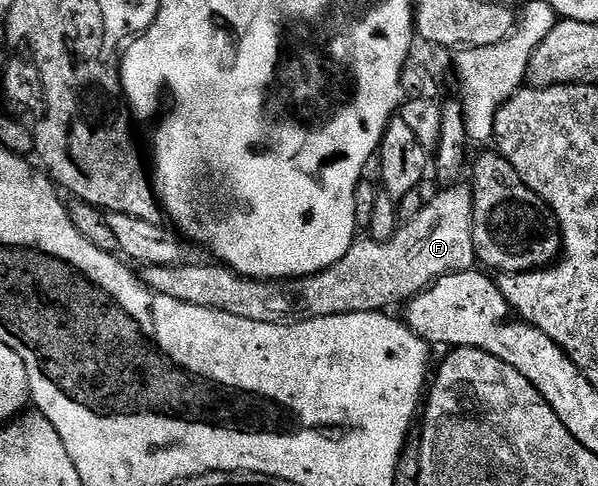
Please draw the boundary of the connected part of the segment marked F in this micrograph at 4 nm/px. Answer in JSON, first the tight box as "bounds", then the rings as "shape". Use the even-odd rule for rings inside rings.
{"bounds":[144,186,476,324],"shape":[[[446,186],[442,193],[435,198],[434,201],[423,203],[420,214],[416,214],[416,218],[405,221],[395,232],[393,238],[388,242],[381,244],[369,238],[355,239],[354,244],[348,250],[348,254],[344,254],[344,258],[340,258],[340,262],[336,262],[332,266],[325,268],[323,272],[317,272],[311,276],[300,276],[297,280],[254,280],[251,276],[241,276],[239,272],[233,272],[230,268],[223,266],[218,262],[210,262],[210,265],[189,264],[183,262],[173,264],[172,266],[149,266],[145,269],[144,282],[150,287],[151,292],[159,292],[168,298],[176,298],[180,302],[188,302],[192,306],[204,306],[211,308],[217,312],[227,312],[228,314],[236,314],[236,318],[248,318],[248,322],[268,322],[269,324],[295,324],[296,322],[304,322],[312,318],[328,318],[336,314],[356,314],[357,312],[386,312],[394,310],[399,306],[405,305],[414,296],[419,296],[421,292],[435,284],[440,278],[444,278],[453,272],[469,272],[475,267],[476,257],[474,255],[474,193],[469,187],[454,188],[458,186]]]}

